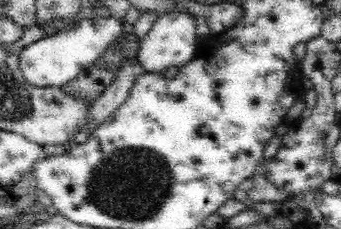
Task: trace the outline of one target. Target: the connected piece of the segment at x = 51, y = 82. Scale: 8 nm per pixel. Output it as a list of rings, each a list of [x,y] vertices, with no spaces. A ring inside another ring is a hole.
[[[111,16],[108,19],[82,19],[73,26],[54,32],[54,35],[46,34],[18,51],[18,67],[22,77],[40,89],[61,88],[82,73],[82,69],[98,61],[98,57],[102,57],[106,49],[124,33],[122,29],[123,23]]]

